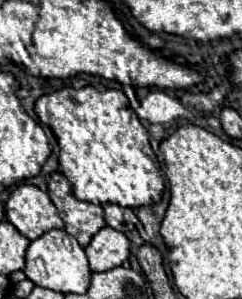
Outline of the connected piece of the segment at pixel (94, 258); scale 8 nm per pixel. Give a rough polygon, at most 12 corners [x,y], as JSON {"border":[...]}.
{"border":[[104,226],[86,248],[92,272],[122,266],[130,240]]}

